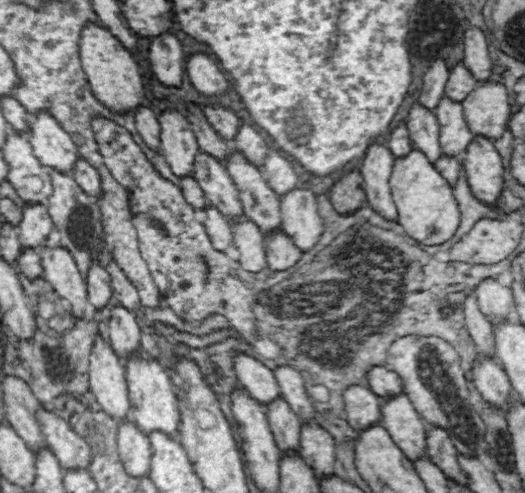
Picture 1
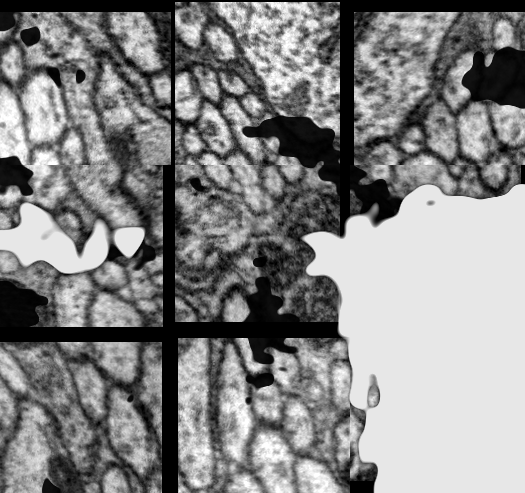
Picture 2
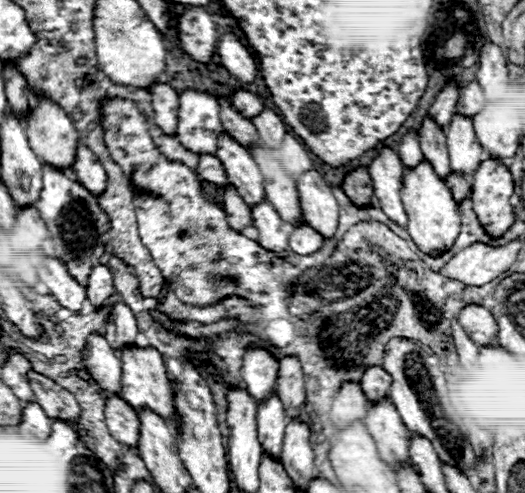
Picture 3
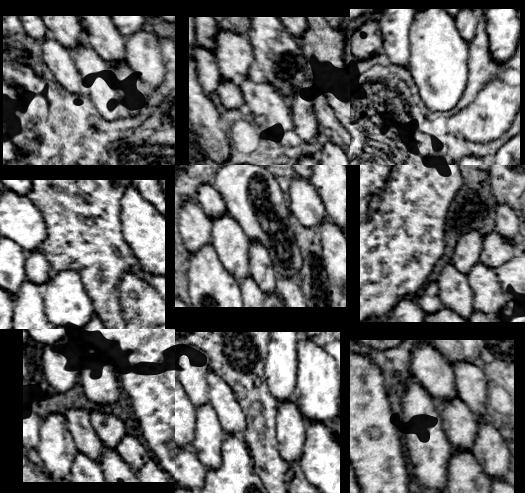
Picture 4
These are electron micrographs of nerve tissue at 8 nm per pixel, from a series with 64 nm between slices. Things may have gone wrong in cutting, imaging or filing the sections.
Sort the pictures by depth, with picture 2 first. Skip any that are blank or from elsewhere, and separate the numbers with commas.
2, 4, 1, 3

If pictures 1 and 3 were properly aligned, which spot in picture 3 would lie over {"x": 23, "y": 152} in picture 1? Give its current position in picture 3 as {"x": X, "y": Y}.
{"x": 14, "y": 128}

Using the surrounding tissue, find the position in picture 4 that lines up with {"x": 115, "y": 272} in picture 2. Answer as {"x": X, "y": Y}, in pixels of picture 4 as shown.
{"x": 340, "y": 152}

